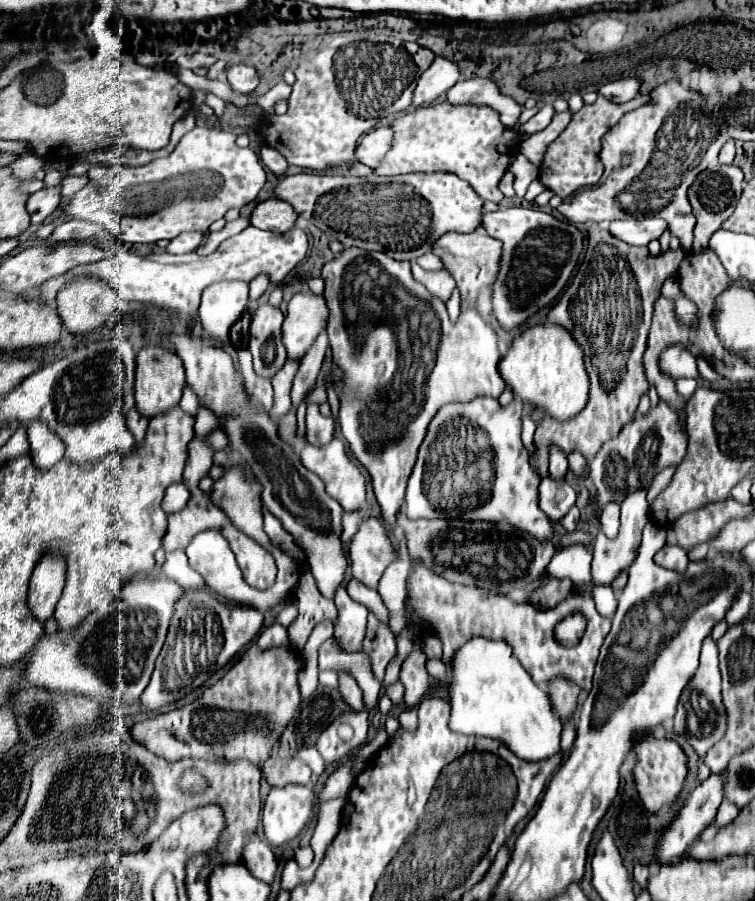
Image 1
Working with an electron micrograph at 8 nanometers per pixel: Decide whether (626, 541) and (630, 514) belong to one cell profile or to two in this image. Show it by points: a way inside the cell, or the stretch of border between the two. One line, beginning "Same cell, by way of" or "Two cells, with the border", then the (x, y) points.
Same cell, by way of (630, 528)

